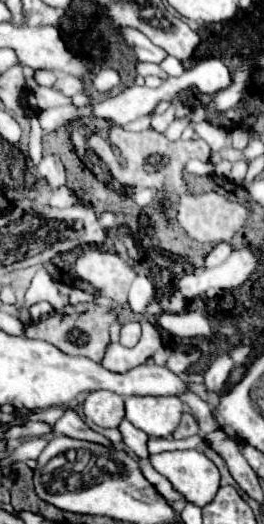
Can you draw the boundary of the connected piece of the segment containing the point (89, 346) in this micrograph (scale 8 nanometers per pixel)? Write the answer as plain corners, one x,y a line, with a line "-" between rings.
94,301
75,305
68,303
62,308
55,308
46,321
32,323
30,327
26,327
26,337
48,341
66,355
82,355
92,359
94,363
100,363
104,359
106,347
110,345
108,327
114,319
116,319
114,305
98,305

